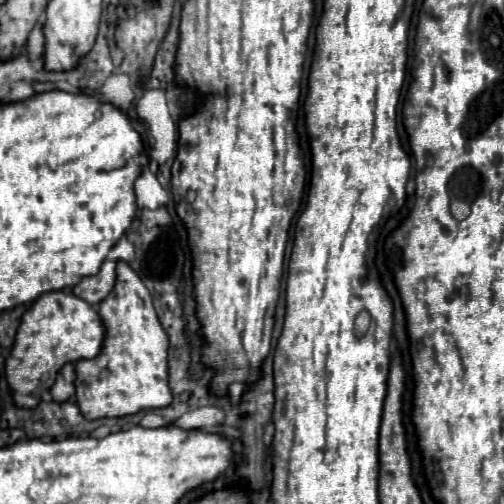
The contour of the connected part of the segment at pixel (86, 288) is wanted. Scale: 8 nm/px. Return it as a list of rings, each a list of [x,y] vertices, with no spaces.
[[[106,260],[96,276],[80,280],[80,284],[74,286],[74,294],[86,300],[92,306],[98,306],[114,288],[116,282],[116,262]]]

